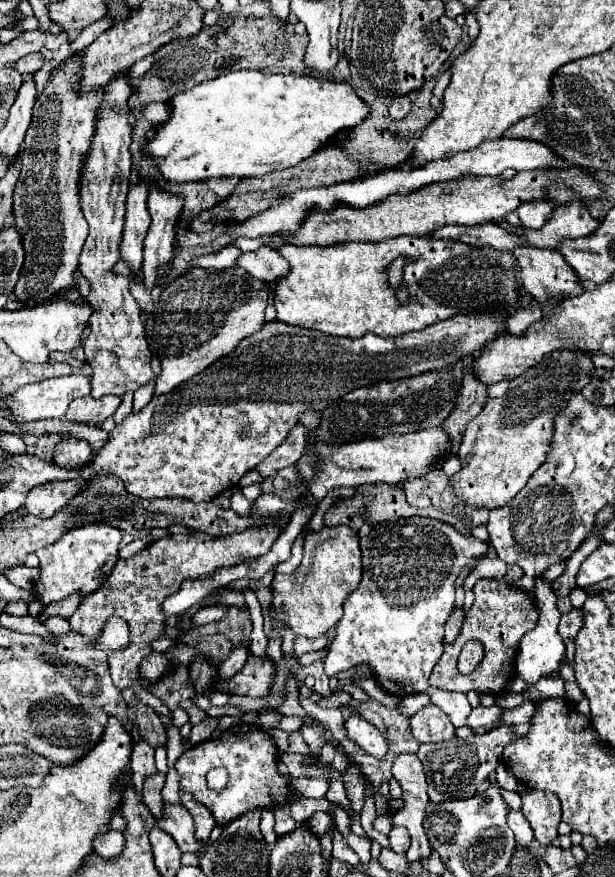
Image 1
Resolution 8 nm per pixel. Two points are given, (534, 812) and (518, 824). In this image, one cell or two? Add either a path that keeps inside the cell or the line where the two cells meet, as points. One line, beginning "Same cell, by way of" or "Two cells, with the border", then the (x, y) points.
Two cells, with the border (521, 811), (524, 814), (524, 817), (528, 820), (528, 823), (530, 823), (530, 827), (534, 832), (535, 840)

